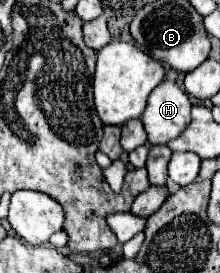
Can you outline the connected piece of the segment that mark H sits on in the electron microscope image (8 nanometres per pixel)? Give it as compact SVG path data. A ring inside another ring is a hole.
M165 79L157 85L149 95L141 117L149 145L167 145L171 139L179 137L189 123L189 113L191 97L177 87L175 81Z

